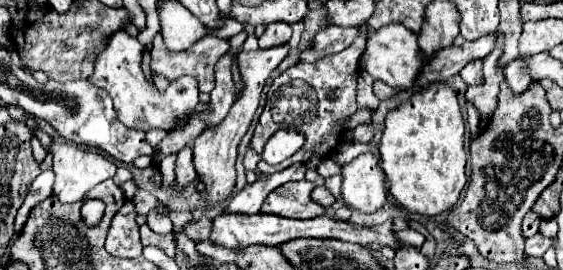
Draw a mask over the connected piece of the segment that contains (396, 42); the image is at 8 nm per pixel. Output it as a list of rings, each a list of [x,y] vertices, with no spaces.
[[[385,24],[369,34],[367,48],[361,60],[365,60],[363,66],[375,80],[383,80],[389,86],[411,88],[413,80],[417,78],[419,68],[423,66],[425,56],[417,44],[417,36],[411,30],[403,28],[403,24]]]

